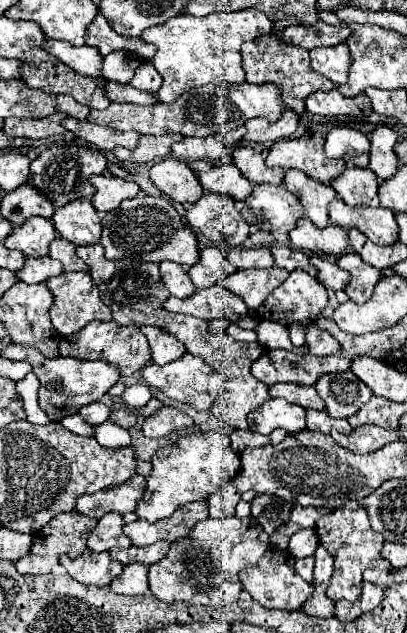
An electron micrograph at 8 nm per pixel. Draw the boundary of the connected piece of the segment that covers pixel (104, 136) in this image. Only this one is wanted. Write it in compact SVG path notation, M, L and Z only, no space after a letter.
M67 117L63 121L63 125L67 129L71 129L77 137L83 137L85 141L93 143L97 149L113 149L113 147L125 147L125 149L133 149L137 145L137 139L139 135L135 131L127 131L127 133L121 133L117 129L111 129L111 127L103 127L103 125L95 125L95 123L89 123L89 121L77 121L77 119L71 119Z

